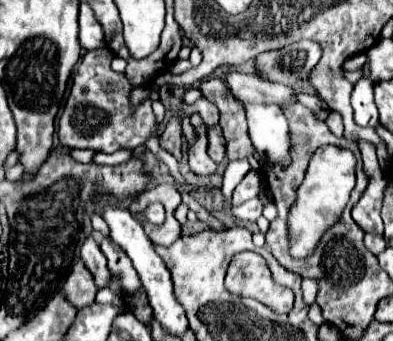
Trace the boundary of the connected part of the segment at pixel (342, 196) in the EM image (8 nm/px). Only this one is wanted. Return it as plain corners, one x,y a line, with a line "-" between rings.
324,145
316,149
310,161
310,167
306,171
306,179
298,189
298,199
288,215
288,229
290,229
290,239
292,239
290,253
294,259
304,259
314,251
312,247
316,247
322,233
340,219
342,209
346,207
350,199
350,191
354,189
354,155
352,151
342,149
340,161
330,165
330,159
336,155
336,149
342,149
342,147

